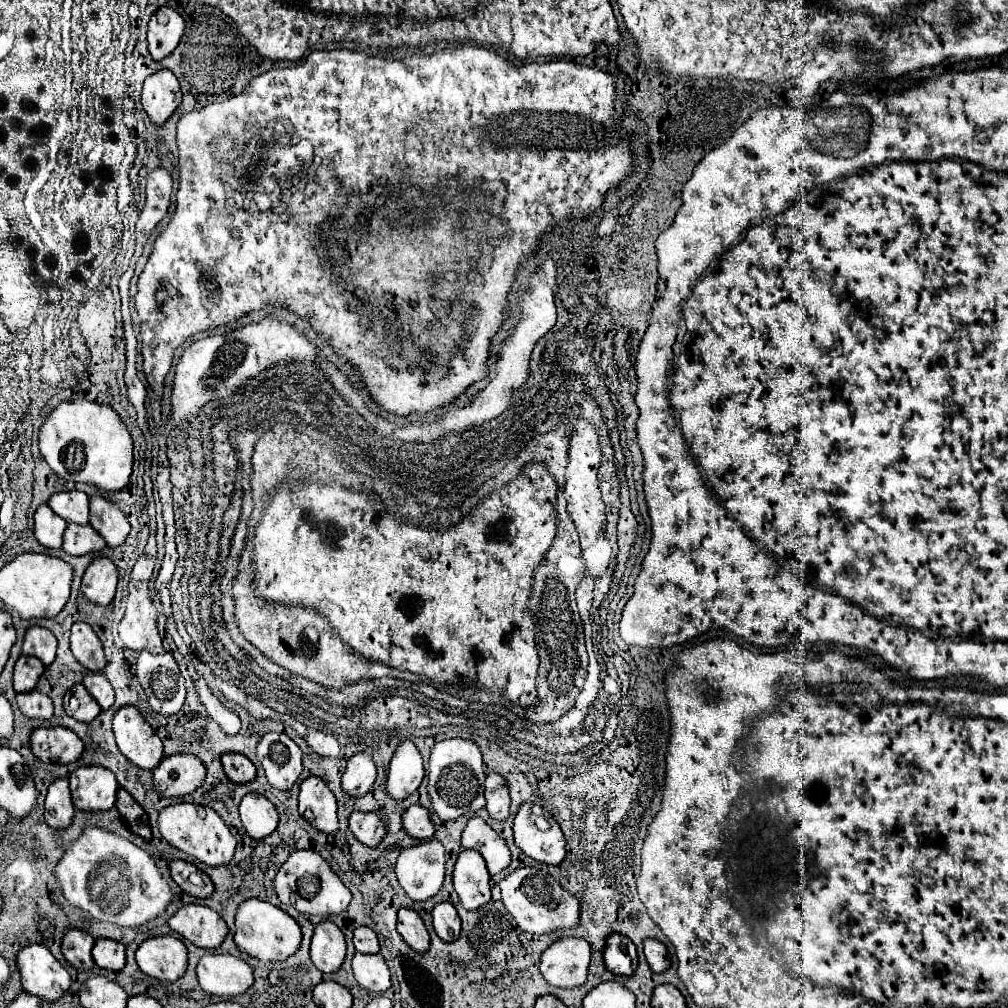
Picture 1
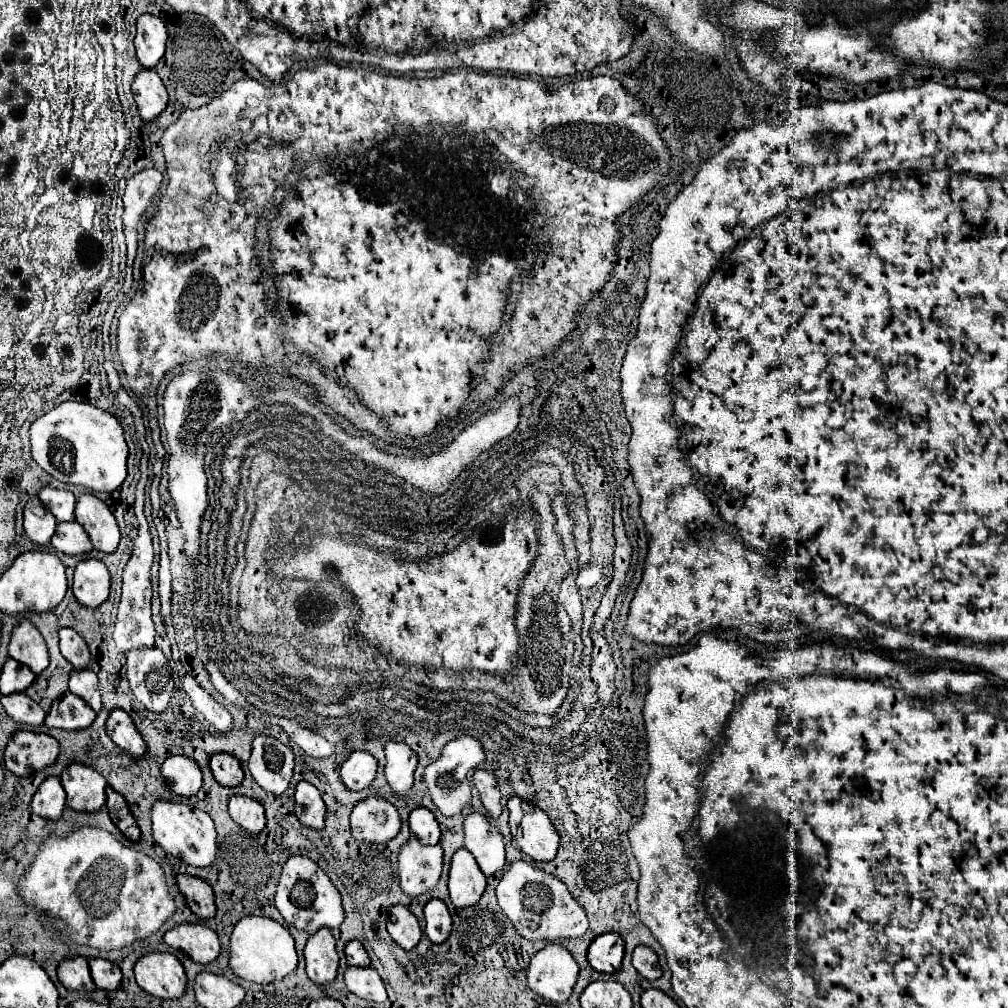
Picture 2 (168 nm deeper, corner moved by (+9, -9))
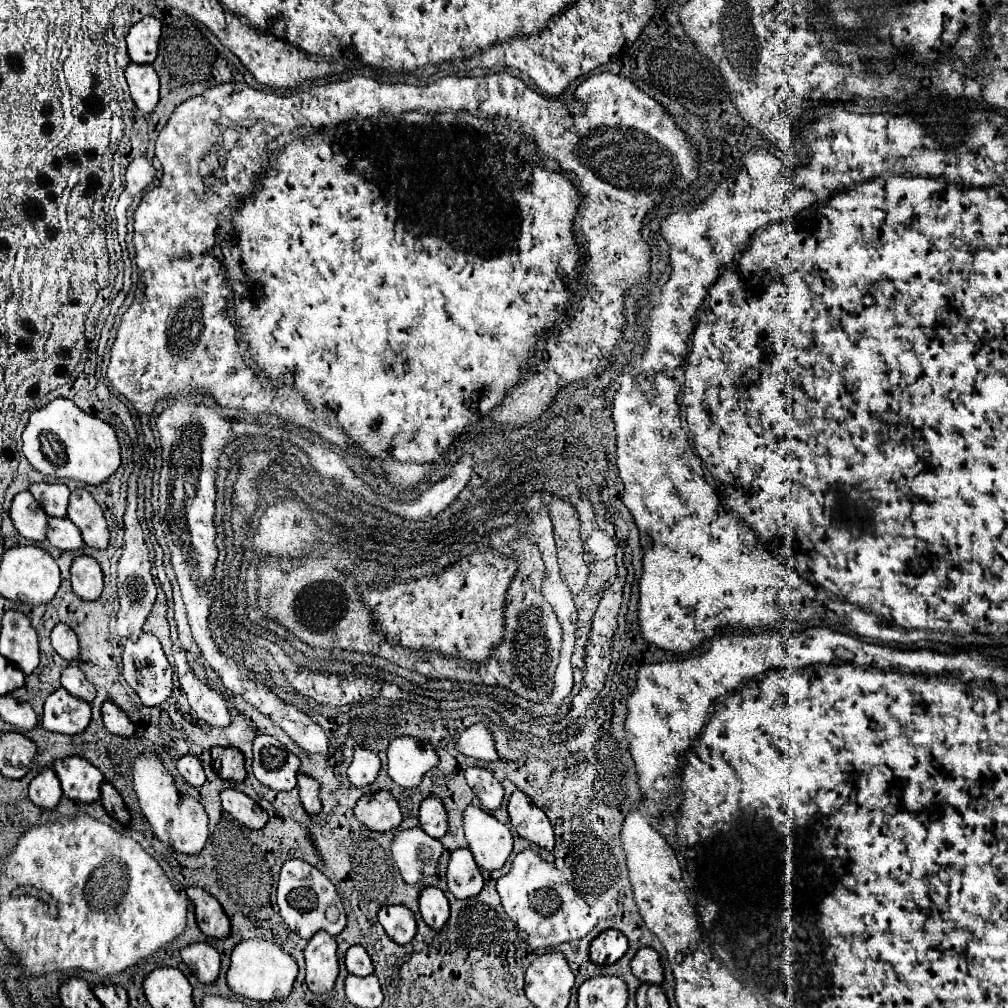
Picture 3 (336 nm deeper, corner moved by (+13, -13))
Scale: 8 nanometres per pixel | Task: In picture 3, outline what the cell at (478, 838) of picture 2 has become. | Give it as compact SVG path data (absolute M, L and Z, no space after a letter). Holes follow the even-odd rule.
M468 806L464 810L464 830L474 860L484 870L502 868L512 852L512 834L506 824L496 820L488 810Z

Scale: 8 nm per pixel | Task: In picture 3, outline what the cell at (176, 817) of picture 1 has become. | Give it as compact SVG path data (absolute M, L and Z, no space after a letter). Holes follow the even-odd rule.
M146 750L140 756L136 756L136 760L132 760L132 784L138 796L140 810L152 824L154 834L164 844L172 846L176 852L182 854L196 854L204 848L208 840L208 816L196 798L178 792L174 776L164 768L160 756L156 756L152 750Z

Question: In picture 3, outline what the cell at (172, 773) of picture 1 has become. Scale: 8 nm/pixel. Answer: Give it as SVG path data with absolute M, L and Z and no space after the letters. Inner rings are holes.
M186 754L176 762L176 768L180 770L180 774L184 776L184 780L190 786L202 786L206 782L204 778L204 770L202 770L202 762L198 756L194 754Z

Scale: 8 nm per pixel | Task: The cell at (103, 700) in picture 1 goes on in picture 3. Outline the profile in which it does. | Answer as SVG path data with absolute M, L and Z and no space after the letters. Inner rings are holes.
M68 666L64 672L62 672L62 686L72 694L72 696L78 696L86 702L92 702L96 692L92 688L92 684L86 680L86 676L80 672L80 668L76 666Z

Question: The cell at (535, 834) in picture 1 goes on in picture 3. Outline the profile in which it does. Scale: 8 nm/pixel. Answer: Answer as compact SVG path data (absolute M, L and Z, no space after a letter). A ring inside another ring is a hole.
M514 790L508 802L508 814L518 834L540 848L554 848L554 830L546 814L520 790Z

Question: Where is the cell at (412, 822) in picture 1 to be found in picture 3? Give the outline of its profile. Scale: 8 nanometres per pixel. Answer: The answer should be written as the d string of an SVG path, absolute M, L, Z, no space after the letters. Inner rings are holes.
M428 796L420 804L420 828L432 838L442 838L448 832L448 814L438 796Z

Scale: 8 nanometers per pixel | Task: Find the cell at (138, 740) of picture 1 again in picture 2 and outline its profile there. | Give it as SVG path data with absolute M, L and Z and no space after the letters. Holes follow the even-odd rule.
M112 710L106 722L106 732L110 740L134 760L138 760L146 752L146 742L138 734L132 718L124 710Z

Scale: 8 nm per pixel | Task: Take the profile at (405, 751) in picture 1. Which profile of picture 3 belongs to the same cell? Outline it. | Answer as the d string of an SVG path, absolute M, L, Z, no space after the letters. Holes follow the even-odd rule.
M400 736L394 738L388 746L388 774L402 788L416 788L422 776L440 762L436 748L432 744Z

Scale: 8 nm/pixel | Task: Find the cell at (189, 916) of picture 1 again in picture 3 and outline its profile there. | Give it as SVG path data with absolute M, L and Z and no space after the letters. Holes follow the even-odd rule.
M190 944L180 950L184 964L202 984L214 984L220 972L220 954L210 944Z

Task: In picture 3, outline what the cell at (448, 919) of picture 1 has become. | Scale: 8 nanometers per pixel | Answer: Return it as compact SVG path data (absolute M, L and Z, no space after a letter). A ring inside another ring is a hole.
M426 886L418 896L420 912L430 928L442 928L450 916L446 894L436 886Z

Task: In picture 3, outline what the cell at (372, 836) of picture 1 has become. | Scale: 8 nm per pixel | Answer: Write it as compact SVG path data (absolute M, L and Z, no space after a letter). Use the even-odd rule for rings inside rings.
M378 790L378 792L364 794L356 802L354 814L370 830L378 830L378 832L394 830L402 822L400 806L388 790Z

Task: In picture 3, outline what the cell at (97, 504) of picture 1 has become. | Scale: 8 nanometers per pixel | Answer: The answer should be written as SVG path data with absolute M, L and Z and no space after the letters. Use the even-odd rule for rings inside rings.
M74 488L70 492L68 518L80 528L84 542L90 548L106 548L108 546L108 524L102 516L100 506L84 488Z

